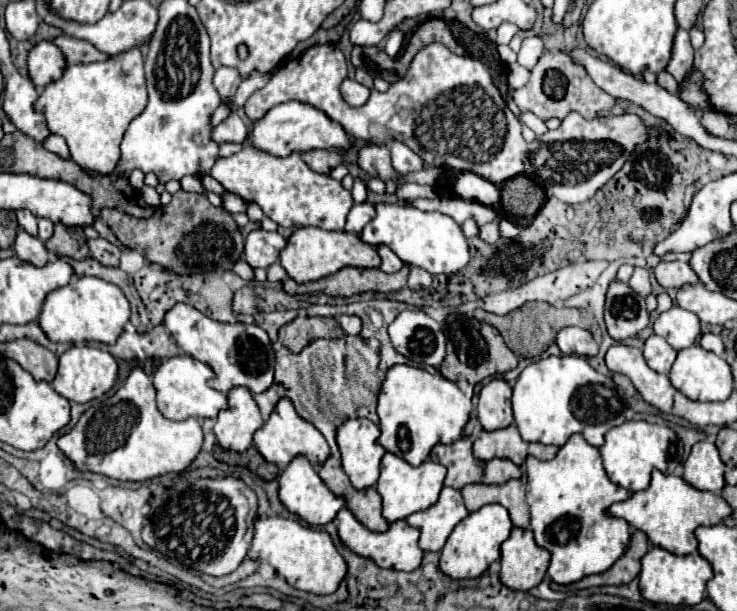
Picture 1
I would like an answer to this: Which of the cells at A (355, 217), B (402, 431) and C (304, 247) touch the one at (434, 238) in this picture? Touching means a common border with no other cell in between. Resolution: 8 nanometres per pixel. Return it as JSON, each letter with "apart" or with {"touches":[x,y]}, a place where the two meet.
{"A":{"touches":[370,220]},"B":"apart","C":{"touches":[366,242]}}

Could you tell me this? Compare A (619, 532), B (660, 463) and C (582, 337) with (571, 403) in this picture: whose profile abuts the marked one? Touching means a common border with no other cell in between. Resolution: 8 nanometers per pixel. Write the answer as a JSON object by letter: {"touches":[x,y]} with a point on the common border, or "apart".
{"A":{"touches":[583,438]},"B":{"touches":[609,430]},"C":{"touches":[575,354]}}

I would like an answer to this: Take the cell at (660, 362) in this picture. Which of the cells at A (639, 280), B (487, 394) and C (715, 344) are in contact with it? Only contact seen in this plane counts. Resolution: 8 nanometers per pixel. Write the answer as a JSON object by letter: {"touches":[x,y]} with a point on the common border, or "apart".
{"A":"apart","B":"apart","C":"apart"}

